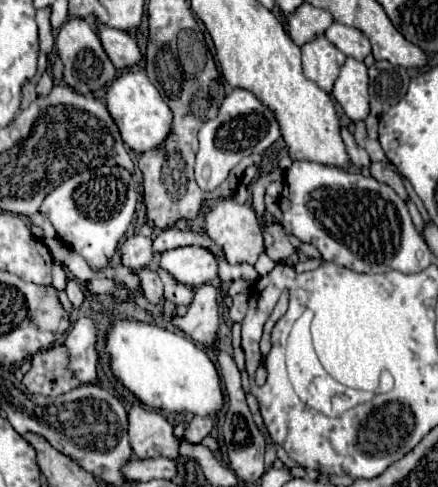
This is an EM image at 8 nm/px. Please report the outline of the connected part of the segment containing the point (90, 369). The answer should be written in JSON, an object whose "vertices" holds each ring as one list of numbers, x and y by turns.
{"vertices":[[81,316,69,336,65,338,65,344,69,348,69,360,71,370,79,380,93,382,97,378,97,322,91,318]]}

